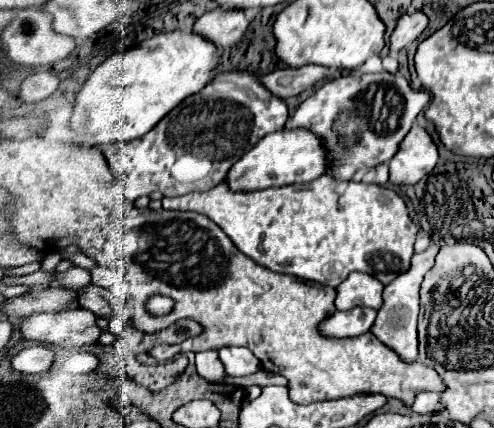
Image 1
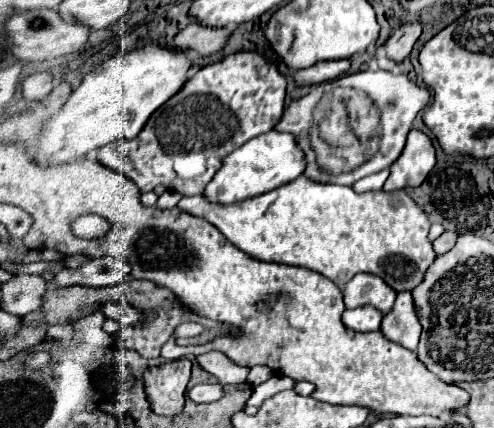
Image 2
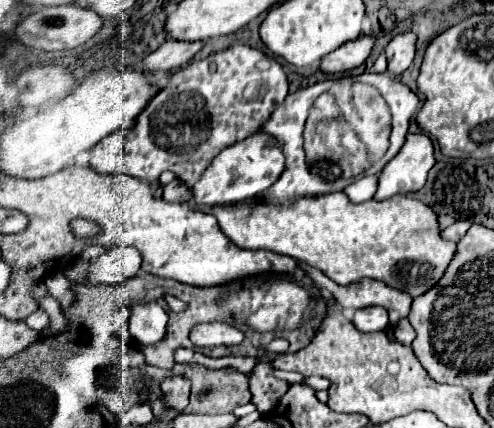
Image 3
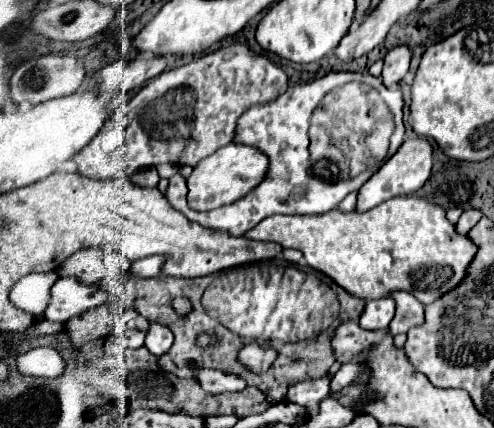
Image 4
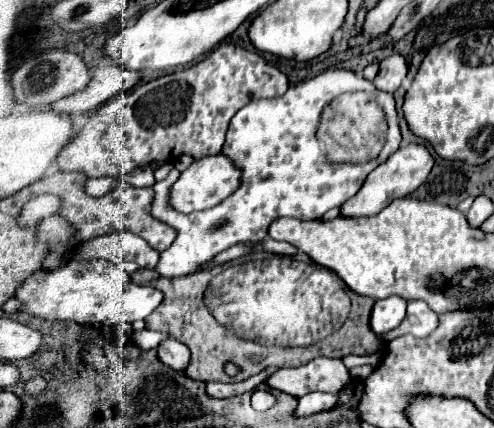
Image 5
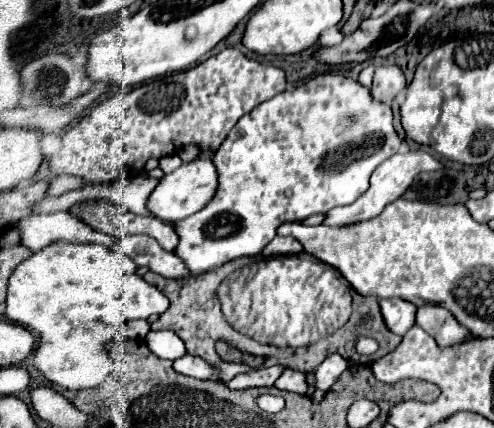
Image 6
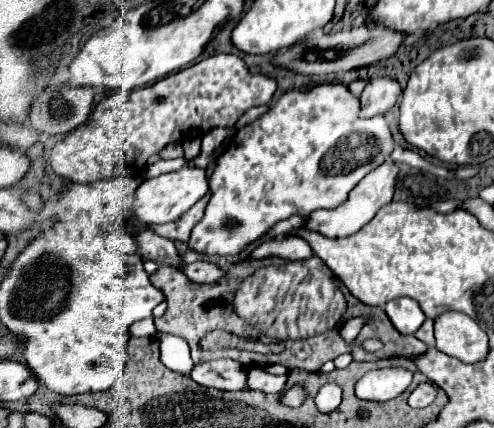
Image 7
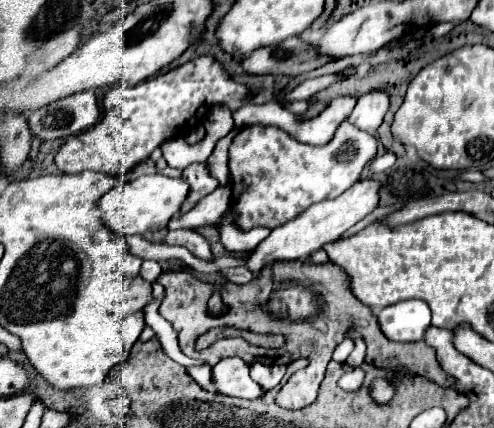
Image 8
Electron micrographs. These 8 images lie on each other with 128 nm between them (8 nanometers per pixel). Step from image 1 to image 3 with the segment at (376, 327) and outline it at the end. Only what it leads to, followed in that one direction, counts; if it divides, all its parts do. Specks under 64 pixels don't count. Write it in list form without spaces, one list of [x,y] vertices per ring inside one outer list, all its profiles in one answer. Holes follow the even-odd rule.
[[[458,220],[452,226],[448,226],[446,230],[442,230],[442,238],[448,242],[460,242],[462,236],[466,234],[466,230],[470,228],[470,224],[472,224],[470,220]],[[408,318],[398,320],[398,324],[394,326],[394,336],[396,336],[396,340],[400,340],[404,346],[410,346],[410,344],[412,344],[412,340],[416,338],[416,332],[414,332],[414,328],[412,328],[412,324],[410,324]]]

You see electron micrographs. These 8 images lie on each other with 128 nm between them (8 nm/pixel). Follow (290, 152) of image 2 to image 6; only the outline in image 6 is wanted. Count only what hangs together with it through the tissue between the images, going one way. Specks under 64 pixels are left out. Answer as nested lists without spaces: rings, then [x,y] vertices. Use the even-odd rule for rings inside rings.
[[[196,158],[190,164],[182,164],[172,174],[166,174],[162,182],[156,186],[152,196],[148,198],[148,210],[162,220],[184,220],[192,216],[194,212],[202,210],[216,194],[218,188],[218,170],[212,162],[212,158]]]

